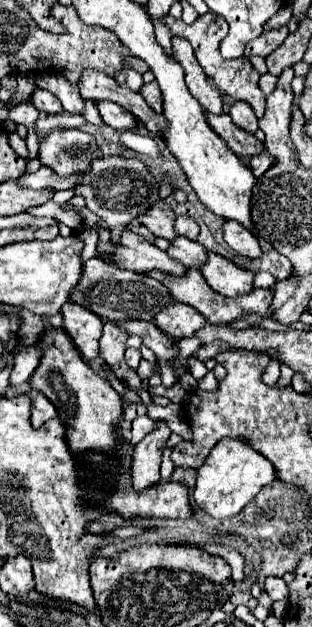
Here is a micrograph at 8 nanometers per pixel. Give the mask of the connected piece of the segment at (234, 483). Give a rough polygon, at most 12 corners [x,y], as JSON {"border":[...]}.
{"border":[[239,439],[197,469],[193,499],[211,517],[237,515],[275,469]]}

